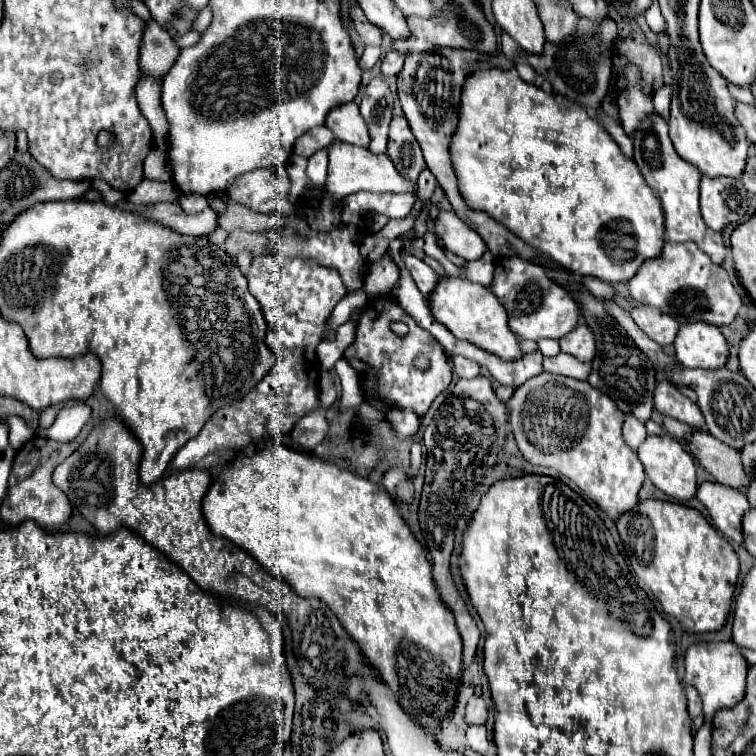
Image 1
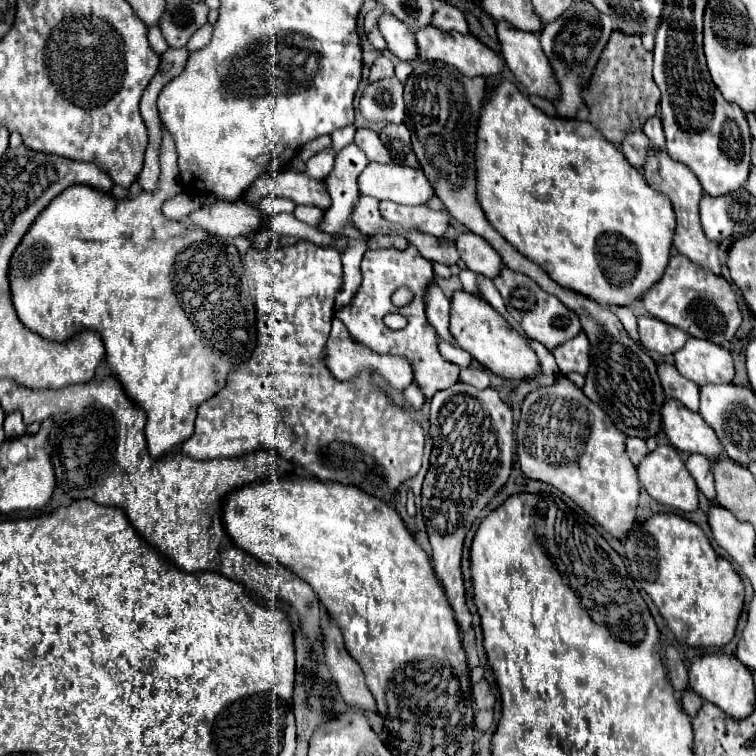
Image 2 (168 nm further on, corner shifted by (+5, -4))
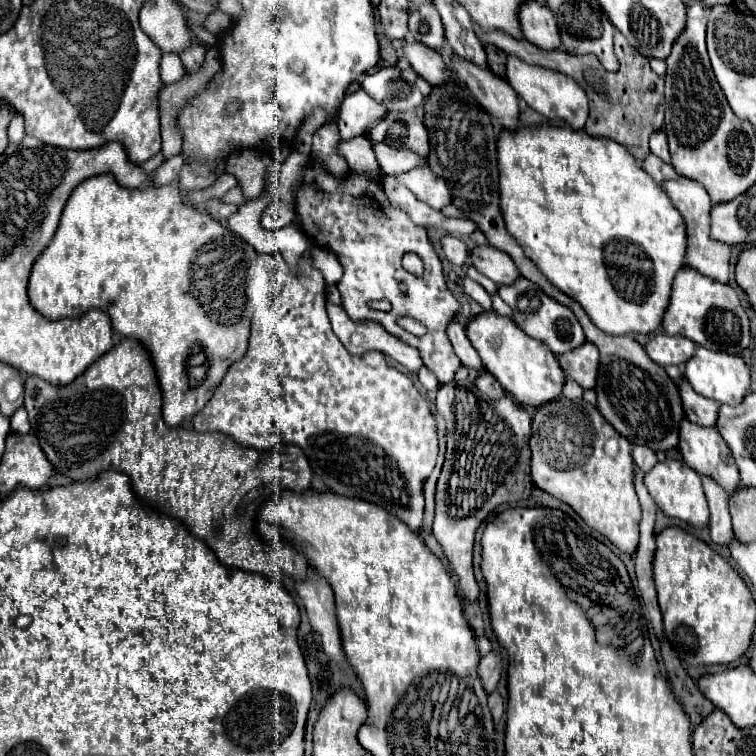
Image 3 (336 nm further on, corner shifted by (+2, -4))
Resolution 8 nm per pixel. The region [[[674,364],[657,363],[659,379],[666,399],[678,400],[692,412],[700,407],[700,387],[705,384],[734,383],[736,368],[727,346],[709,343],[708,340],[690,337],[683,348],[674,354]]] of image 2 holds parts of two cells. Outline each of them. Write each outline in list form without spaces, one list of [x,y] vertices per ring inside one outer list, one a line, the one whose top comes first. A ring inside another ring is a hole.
[[[690,337],[674,357],[677,371],[700,387],[734,383],[736,368],[727,346]]]
[[[657,363],[659,379],[666,399],[678,400],[692,412],[700,407],[700,386],[683,377],[674,364]]]

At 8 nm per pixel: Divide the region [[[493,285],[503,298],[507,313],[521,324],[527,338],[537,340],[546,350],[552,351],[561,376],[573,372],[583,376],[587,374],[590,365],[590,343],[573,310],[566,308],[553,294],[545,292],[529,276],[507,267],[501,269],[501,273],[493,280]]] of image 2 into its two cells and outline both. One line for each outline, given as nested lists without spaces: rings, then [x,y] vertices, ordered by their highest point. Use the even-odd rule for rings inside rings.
[[[503,267],[501,273],[498,273],[498,276],[493,280],[493,285],[503,298],[507,313],[521,324],[527,338],[537,340],[537,343],[541,343],[546,350],[552,351],[582,332],[577,314],[570,308],[566,308],[553,294],[545,292],[529,276]]]
[[[584,332],[552,350],[561,376],[576,372],[585,376],[590,365],[590,343]]]

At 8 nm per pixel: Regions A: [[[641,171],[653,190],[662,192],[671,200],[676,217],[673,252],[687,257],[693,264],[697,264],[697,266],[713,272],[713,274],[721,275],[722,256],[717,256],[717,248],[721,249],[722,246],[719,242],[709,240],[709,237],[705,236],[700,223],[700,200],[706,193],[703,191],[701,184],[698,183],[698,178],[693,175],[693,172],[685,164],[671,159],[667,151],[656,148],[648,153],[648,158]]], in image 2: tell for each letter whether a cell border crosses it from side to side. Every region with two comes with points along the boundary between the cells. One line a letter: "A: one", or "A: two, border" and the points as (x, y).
A: one

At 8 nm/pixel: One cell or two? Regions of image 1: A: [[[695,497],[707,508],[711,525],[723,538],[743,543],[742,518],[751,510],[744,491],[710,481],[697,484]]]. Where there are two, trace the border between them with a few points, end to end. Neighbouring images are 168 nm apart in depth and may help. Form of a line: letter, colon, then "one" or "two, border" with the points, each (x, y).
A: one

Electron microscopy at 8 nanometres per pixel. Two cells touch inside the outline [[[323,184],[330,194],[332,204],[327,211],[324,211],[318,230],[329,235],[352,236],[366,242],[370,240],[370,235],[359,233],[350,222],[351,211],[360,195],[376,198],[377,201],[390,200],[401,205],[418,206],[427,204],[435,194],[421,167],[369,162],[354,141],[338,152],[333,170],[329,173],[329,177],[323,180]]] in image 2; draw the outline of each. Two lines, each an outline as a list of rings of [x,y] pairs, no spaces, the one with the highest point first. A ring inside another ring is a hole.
[[[354,141],[338,152],[335,163],[333,163],[333,170],[329,173],[329,177],[323,180],[325,189],[330,194],[332,204],[327,211],[324,211],[321,222],[319,222],[318,230],[326,232],[329,235],[352,236],[366,242],[370,240],[370,235],[359,233],[350,222],[351,211],[353,211],[353,207],[355,207],[360,196],[358,178],[361,172],[363,172],[363,169],[367,167],[367,164],[369,164],[367,156],[357,147]]]
[[[369,162],[358,178],[360,195],[407,206],[425,205],[435,194],[422,168]]]

